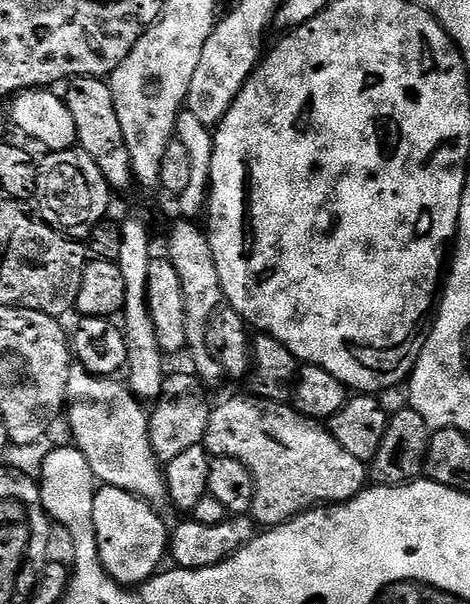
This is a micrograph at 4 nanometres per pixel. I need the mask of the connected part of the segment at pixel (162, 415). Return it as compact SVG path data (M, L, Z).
M170 372L163 383L163 391L149 413L151 447L158 461L162 463L168 463L178 455L183 455L183 451L202 444L207 435L207 423L211 412L209 397L205 394L207 389L200 377L189 373Z

